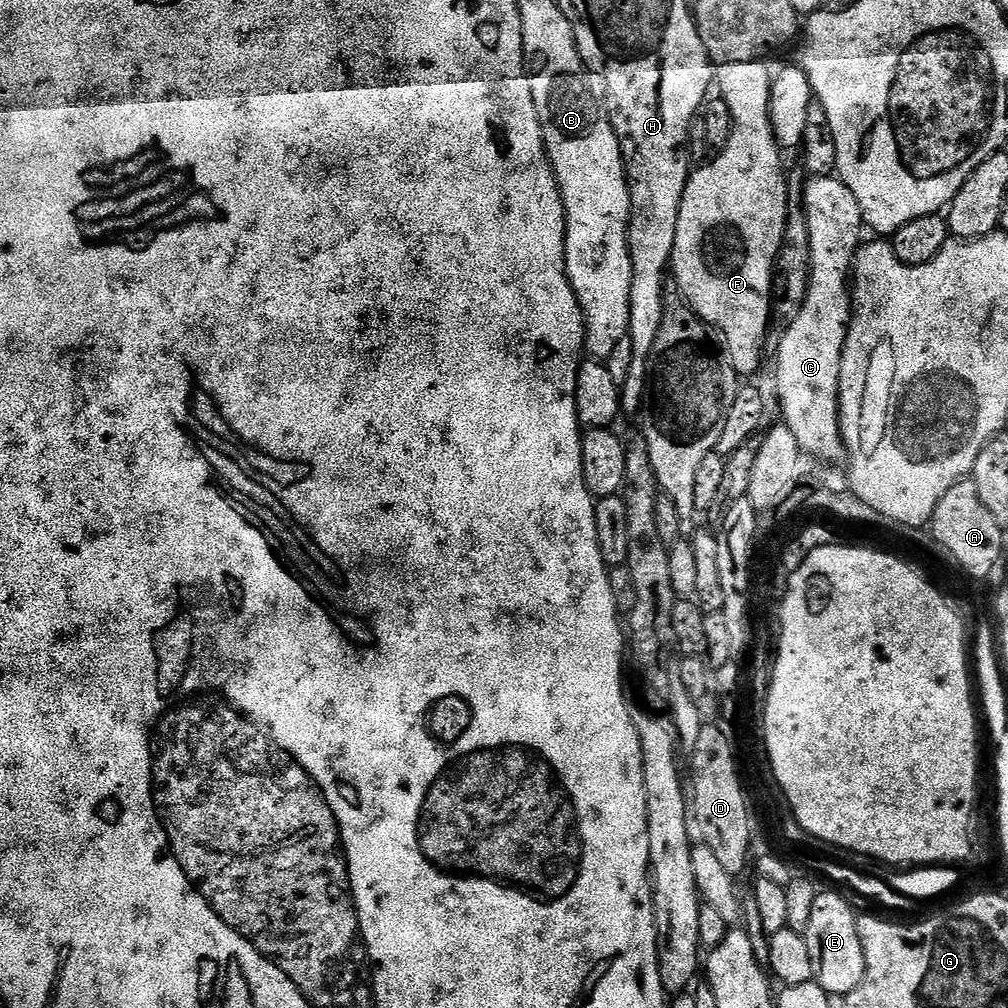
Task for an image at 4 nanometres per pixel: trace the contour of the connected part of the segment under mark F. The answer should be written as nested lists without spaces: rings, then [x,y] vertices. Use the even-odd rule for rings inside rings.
[[[751,60],[750,62],[734,62],[733,64],[722,64],[715,69],[714,80],[720,84],[719,99],[726,102],[726,106],[732,115],[732,136],[728,139],[725,148],[719,149],[716,161],[705,163],[703,166],[691,173],[688,185],[684,191],[684,197],[678,210],[678,230],[674,234],[674,250],[672,251],[672,263],[670,265],[671,275],[676,275],[675,287],[681,296],[687,300],[688,305],[700,316],[700,319],[708,325],[709,329],[718,331],[724,335],[723,351],[732,363],[732,369],[741,377],[752,376],[760,368],[760,363],[766,357],[766,345],[768,342],[768,322],[772,319],[772,301],[774,299],[774,269],[778,250],[782,246],[782,234],[786,230],[786,218],[788,217],[788,181],[786,179],[786,168],[780,165],[781,149],[778,147],[772,133],[772,124],[769,117],[769,104],[771,102],[771,88],[773,77],[768,74],[767,63]]]

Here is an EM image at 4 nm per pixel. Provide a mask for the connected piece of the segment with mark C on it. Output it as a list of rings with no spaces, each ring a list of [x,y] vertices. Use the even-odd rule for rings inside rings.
[[[817,176],[807,181],[804,190],[804,209],[808,215],[808,226],[810,228],[810,254],[812,255],[812,281],[808,284],[808,293],[806,294],[806,302],[802,306],[798,318],[794,318],[794,323],[790,326],[790,330],[786,330],[786,334],[782,338],[782,342],[778,346],[778,350],[774,353],[776,360],[776,392],[780,395],[780,408],[784,411],[782,416],[783,423],[787,424],[790,430],[794,430],[794,438],[798,438],[798,446],[805,453],[808,452],[812,456],[817,456],[820,460],[836,460],[844,452],[844,440],[840,437],[840,424],[842,428],[842,417],[840,415],[840,363],[842,362],[842,350],[846,342],[846,334],[848,333],[848,325],[852,322],[852,294],[850,291],[850,273],[852,270],[852,262],[856,258],[856,249],[861,247],[860,228],[862,229],[862,217],[860,215],[860,207],[854,198],[854,194],[850,194],[850,190],[844,185],[839,178],[832,176]]]

